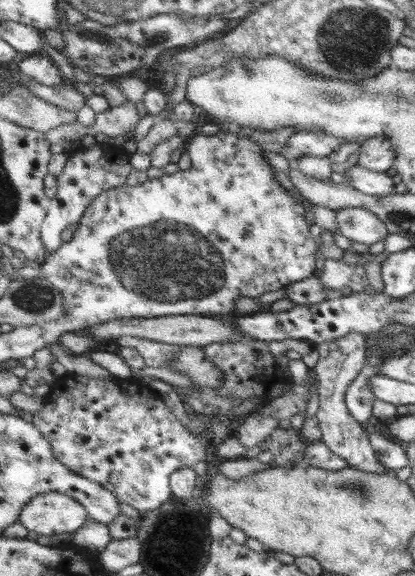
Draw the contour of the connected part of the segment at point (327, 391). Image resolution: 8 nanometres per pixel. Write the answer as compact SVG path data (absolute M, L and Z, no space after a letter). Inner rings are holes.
M351 332L338 339L316 344L313 349L319 353L319 360L312 370L315 370L318 382L318 409L315 417L321 430L321 441L333 454L345 460L347 468L363 470L367 474L385 474L388 468L375 453L365 429L366 425L351 416L345 402L347 387L359 376L365 364L367 335Z

